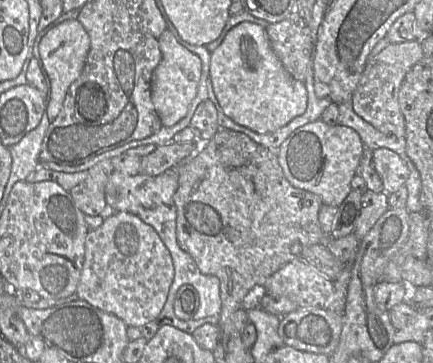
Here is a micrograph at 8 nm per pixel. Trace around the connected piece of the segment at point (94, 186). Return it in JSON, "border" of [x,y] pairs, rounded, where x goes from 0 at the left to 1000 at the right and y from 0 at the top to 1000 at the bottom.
{"border":[[[256,438],[236,441],[203,468],[203,488],[192,501],[159,526],[194,590],[231,592],[247,567],[242,515],[263,468]]]}

